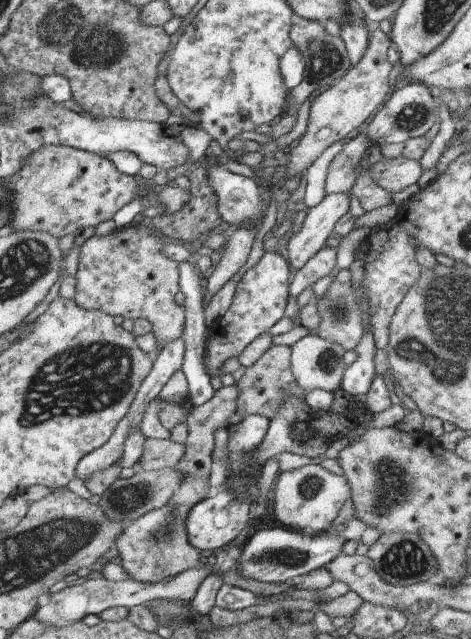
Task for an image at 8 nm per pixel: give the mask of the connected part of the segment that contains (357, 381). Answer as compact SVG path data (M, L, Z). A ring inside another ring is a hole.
M367 327L360 337L357 348L360 355L344 371L342 389L356 399L363 399L369 391L370 379L375 374L373 356L376 352L376 343L370 327Z

